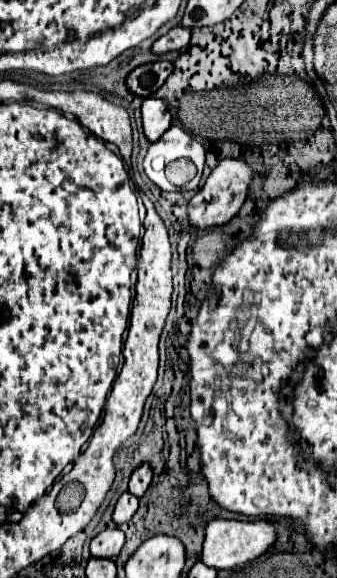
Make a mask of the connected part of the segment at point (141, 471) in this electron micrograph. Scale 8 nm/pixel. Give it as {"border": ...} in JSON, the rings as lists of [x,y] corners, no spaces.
{"border":[[[141,463],[133,473],[131,473],[131,479],[129,479],[129,493],[133,493],[135,497],[143,497],[143,493],[147,491],[149,483],[151,483],[151,465],[149,463]]]}

